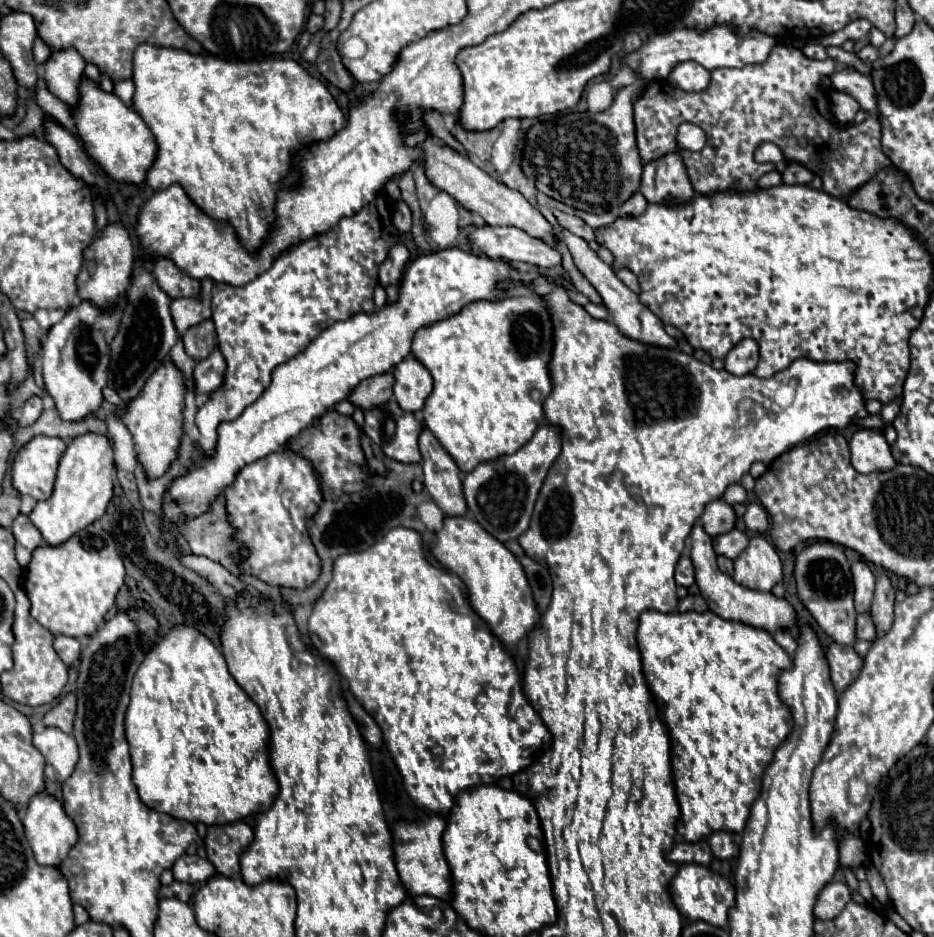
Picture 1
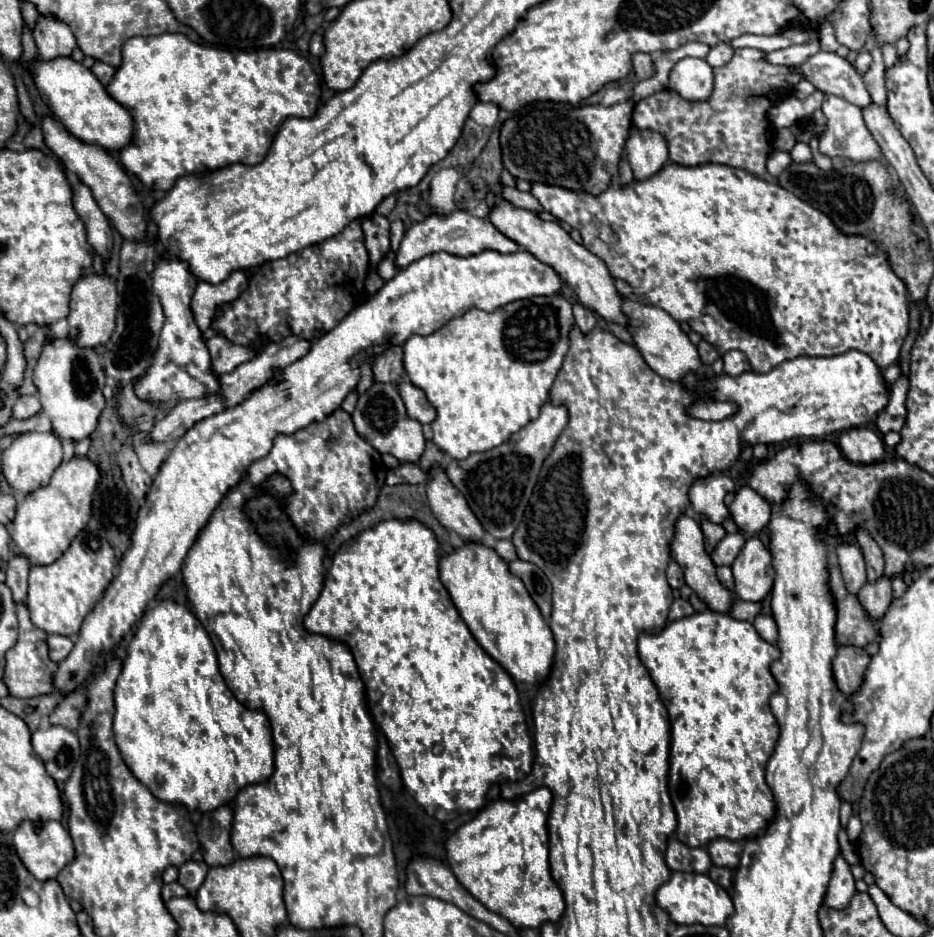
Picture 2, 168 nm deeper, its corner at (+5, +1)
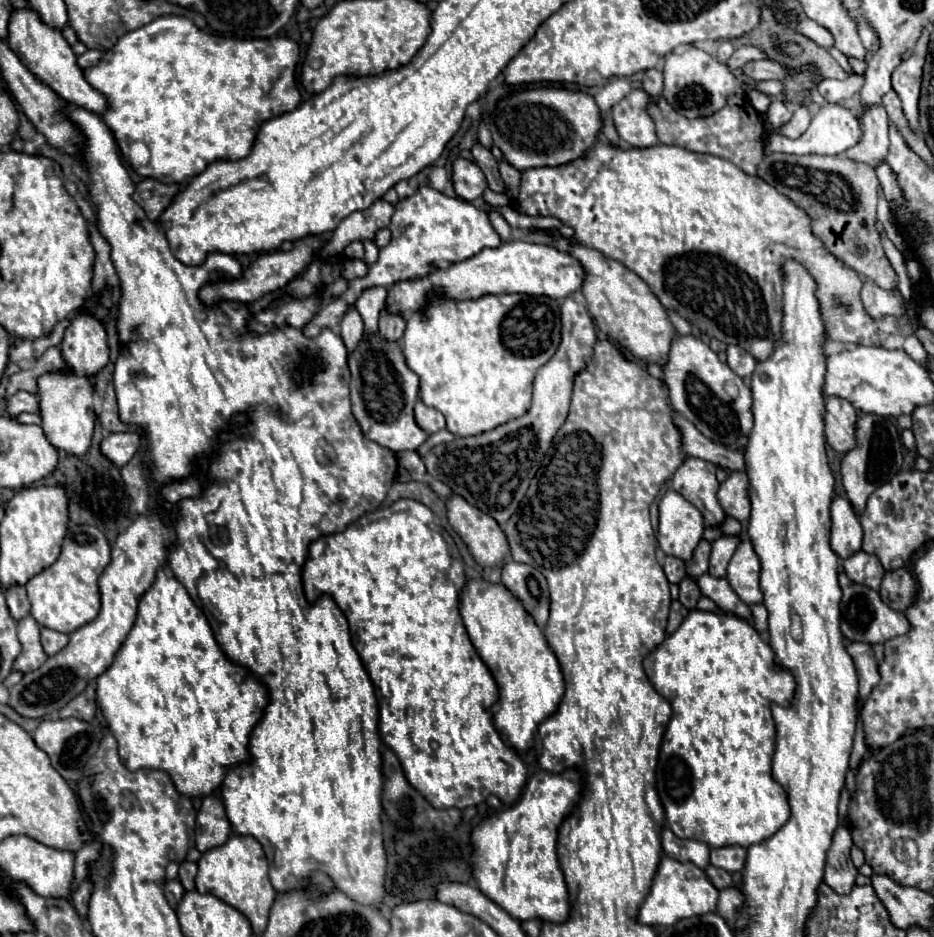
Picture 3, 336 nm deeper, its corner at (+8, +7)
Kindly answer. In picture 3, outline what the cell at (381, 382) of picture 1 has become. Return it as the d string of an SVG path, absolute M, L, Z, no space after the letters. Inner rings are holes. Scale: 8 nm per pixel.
M390 310L380 312L380 336L388 340L400 340L406 328L406 320L402 314L392 314Z

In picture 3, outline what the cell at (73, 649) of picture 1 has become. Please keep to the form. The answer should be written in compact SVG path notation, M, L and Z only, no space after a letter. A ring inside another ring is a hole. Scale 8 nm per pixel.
M42 628L40 634L42 634L44 652L46 652L48 656L60 652L60 650L68 644L68 634L62 634L62 632L56 632L56 630L50 630L50 628Z

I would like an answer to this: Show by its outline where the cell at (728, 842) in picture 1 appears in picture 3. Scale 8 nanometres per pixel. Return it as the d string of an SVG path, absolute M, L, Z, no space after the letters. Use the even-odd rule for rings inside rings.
M724 846L710 850L710 864L728 872L740 872L746 862L746 848L742 846Z

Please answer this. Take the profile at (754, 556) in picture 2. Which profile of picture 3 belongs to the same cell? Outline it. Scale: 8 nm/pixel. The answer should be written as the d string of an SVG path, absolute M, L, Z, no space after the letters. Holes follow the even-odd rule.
M742 540L728 564L728 576L732 590L748 606L762 602L762 590L758 584L760 578L760 558L752 548L750 540Z

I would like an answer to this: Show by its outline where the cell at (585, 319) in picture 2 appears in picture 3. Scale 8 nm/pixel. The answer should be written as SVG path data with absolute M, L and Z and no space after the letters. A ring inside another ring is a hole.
M566 298L560 306L562 316L562 342L556 354L538 370L534 380L534 396L530 410L494 430L478 436L456 436L452 442L434 446L424 464L432 478L448 484L466 502L492 516L498 524L504 524L524 498L530 480L540 468L544 454L548 452L552 438L568 416L574 378L592 360L592 348L596 344L596 326L584 304Z

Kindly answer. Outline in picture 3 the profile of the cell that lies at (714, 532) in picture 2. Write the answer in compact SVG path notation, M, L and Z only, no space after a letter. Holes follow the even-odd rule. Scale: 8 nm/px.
M700 540L700 544L696 546L692 558L686 562L688 578L696 580L700 574L704 574L708 570L708 558L710 558L710 542Z

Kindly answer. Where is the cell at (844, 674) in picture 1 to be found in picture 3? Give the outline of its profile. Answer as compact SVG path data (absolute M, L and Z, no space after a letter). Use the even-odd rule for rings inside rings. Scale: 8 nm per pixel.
M852 642L848 646L848 654L852 656L858 674L858 696L868 698L872 688L880 682L880 672L878 672L880 662L876 660L872 646L864 642Z

